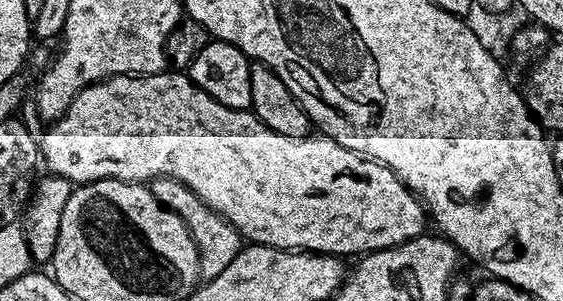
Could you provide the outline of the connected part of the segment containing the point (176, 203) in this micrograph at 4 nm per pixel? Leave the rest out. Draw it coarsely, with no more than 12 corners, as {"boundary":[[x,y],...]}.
{"boundary":[[169,176],[152,193],[186,222],[201,281],[218,278],[242,247],[240,231]]}

